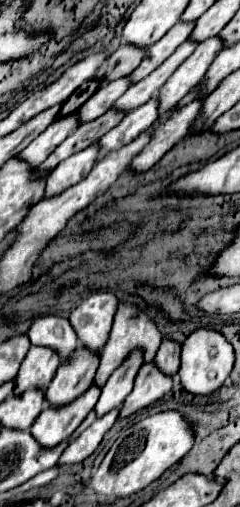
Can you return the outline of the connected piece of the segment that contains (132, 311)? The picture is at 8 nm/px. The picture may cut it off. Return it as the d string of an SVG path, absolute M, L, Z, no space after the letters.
M121 302L119 308L117 308L117 314L115 314L115 320L113 320L113 330L109 334L109 340L101 352L101 364L99 364L99 370L97 370L97 376L95 376L95 384L103 386L107 382L107 378L111 376L111 372L127 358L127 354L133 350L133 348L143 348L145 350L145 362L147 360L153 360L159 344L161 344L161 332L157 328L157 324L153 322L151 316L147 316L143 310L139 310L135 304L127 304L127 302Z

